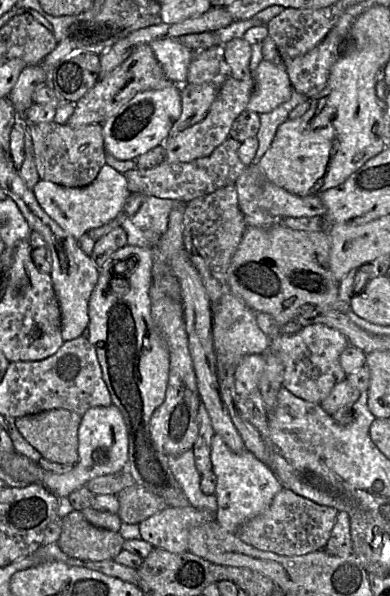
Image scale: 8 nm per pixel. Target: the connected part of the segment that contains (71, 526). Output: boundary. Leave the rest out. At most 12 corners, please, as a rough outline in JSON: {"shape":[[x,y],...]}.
{"shape":[[79,511],[63,517],[57,542],[82,561],[113,560],[125,539]]}

